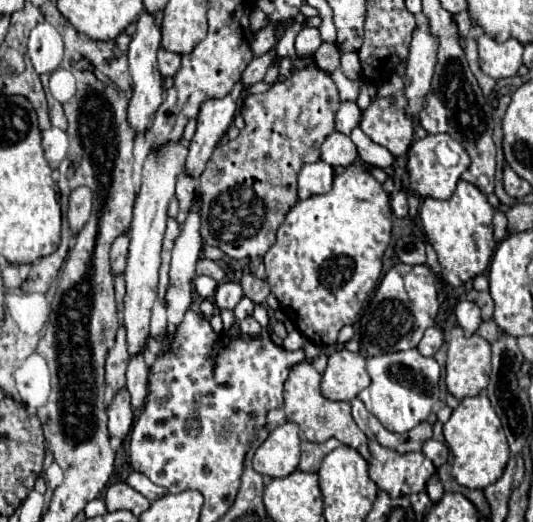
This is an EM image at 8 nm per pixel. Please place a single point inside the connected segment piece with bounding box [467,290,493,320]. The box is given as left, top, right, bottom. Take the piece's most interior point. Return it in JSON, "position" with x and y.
{"position":[483,299]}

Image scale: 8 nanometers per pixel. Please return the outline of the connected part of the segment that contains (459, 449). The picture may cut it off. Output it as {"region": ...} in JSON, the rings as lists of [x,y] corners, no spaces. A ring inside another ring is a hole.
{"region":[[[485,394],[463,398],[459,406],[453,410],[451,418],[443,424],[443,434],[445,434],[445,442],[453,452],[451,472],[461,486],[467,486],[471,490],[483,490],[489,484],[493,484],[497,478],[501,478],[509,458],[509,448],[507,448],[501,420],[495,414]]]}

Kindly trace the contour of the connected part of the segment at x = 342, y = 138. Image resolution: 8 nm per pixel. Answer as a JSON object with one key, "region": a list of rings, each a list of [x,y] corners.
{"region":[[[333,132],[321,146],[321,160],[329,166],[351,166],[357,160],[357,148],[347,134]]]}

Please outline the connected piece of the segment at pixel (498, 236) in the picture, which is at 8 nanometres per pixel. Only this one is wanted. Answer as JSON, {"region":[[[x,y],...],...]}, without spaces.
{"region":[[[495,212],[493,226],[495,226],[495,240],[501,242],[507,236],[507,218],[503,212]]]}

